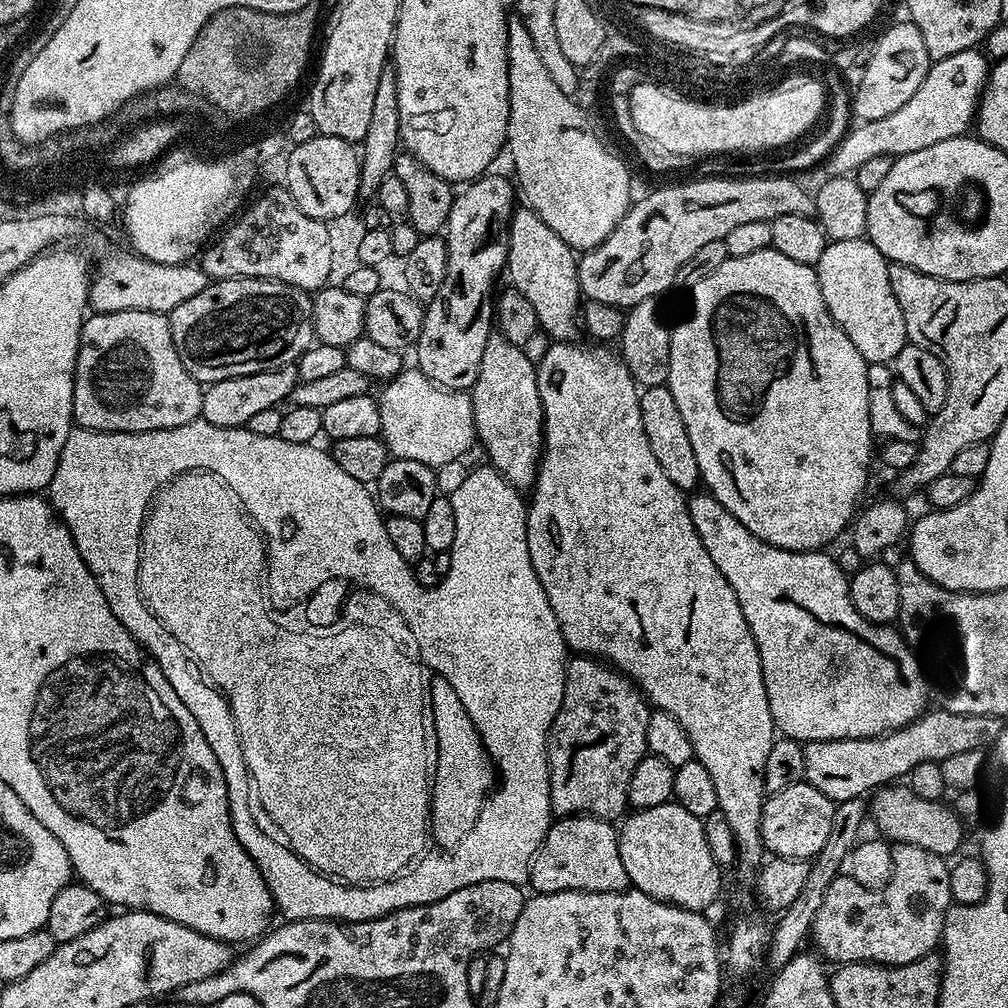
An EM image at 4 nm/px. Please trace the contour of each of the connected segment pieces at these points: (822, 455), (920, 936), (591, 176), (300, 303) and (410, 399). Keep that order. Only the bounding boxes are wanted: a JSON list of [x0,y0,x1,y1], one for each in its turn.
[[667,248,874,552],[810,844,953,968],[506,18,632,250],[168,276,316,386],[377,366,476,470]]

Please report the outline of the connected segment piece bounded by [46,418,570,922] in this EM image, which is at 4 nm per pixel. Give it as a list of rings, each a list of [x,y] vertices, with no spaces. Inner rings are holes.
[[[197,418],[186,422],[186,426],[174,426],[173,428],[163,428],[162,430],[146,430],[145,432],[95,432],[89,428],[82,428],[79,426],[73,427],[72,433],[66,438],[66,446],[62,446],[62,454],[58,458],[58,466],[54,470],[54,478],[50,481],[46,489],[46,499],[52,506],[52,511],[59,516],[61,522],[65,524],[70,530],[70,534],[74,538],[74,542],[78,546],[78,554],[82,554],[82,562],[86,562],[86,566],[94,574],[94,578],[98,582],[98,587],[102,590],[102,594],[106,598],[106,603],[110,606],[110,610],[114,610],[114,618],[118,618],[118,622],[122,622],[122,626],[126,626],[128,633],[140,643],[140,647],[145,649],[149,656],[156,661],[156,665],[162,670],[162,674],[166,674],[166,682],[170,682],[170,686],[174,686],[174,694],[178,694],[178,698],[182,698],[182,702],[186,706],[186,710],[190,710],[190,714],[194,714],[194,718],[198,722],[198,726],[202,730],[202,734],[206,738],[206,742],[210,742],[210,746],[214,750],[214,758],[218,758],[218,762],[224,771],[224,781],[228,787],[228,806],[232,810],[232,825],[234,826],[234,834],[238,838],[238,842],[242,842],[242,846],[248,845],[248,836],[252,836],[252,840],[256,840],[256,844],[260,844],[260,831],[256,829],[255,824],[248,819],[247,806],[247,786],[251,782],[253,795],[249,796],[253,802],[252,808],[256,808],[256,820],[260,820],[260,824],[264,824],[264,828],[268,828],[270,832],[276,832],[276,836],[280,836],[280,840],[288,840],[288,844],[292,844],[292,848],[296,848],[296,852],[300,852],[300,856],[308,856],[308,860],[312,860],[312,864],[320,864],[320,868],[328,868],[328,872],[340,872],[340,876],[348,876],[348,880],[366,880],[370,878],[373,881],[371,887],[367,885],[361,887],[349,886],[348,888],[333,887],[327,880],[312,880],[312,872],[308,872],[308,892],[304,892],[304,888],[296,888],[296,872],[268,872],[265,878],[266,886],[272,895],[272,903],[275,911],[284,915],[285,921],[290,920],[349,920],[350,922],[358,922],[359,920],[373,920],[379,916],[390,914],[394,910],[402,910],[410,906],[422,906],[430,902],[438,902],[438,898],[446,898],[446,894],[454,894],[454,890],[462,890],[462,886],[474,886],[478,882],[490,882],[497,880],[498,882],[510,882],[511,884],[519,884],[521,886],[528,884],[528,871],[532,865],[534,854],[539,850],[540,843],[546,838],[548,827],[554,823],[554,813],[552,811],[552,803],[550,802],[550,774],[548,773],[548,732],[552,728],[552,719],[558,714],[558,710],[562,706],[562,694],[564,693],[564,683],[566,682],[566,666],[569,661],[570,649],[564,643],[562,638],[562,630],[558,626],[558,618],[554,618],[554,610],[550,610],[550,598],[546,598],[546,590],[542,590],[542,582],[538,582],[538,574],[534,574],[534,562],[530,562],[530,546],[526,542],[526,526],[528,525],[528,509],[526,507],[526,500],[521,489],[510,486],[510,482],[506,482],[506,478],[502,478],[502,474],[496,471],[491,466],[483,466],[484,468],[472,468],[468,470],[463,479],[462,486],[450,495],[452,505],[454,506],[454,518],[458,522],[458,534],[454,534],[454,542],[452,543],[452,557],[450,558],[450,571],[448,574],[441,577],[440,582],[434,588],[426,588],[424,596],[416,596],[416,604],[414,600],[414,592],[412,588],[406,586],[418,586],[415,581],[415,576],[412,573],[413,565],[407,564],[405,560],[398,554],[398,550],[394,550],[394,545],[390,543],[390,537],[386,534],[386,526],[384,525],[385,517],[382,515],[381,509],[378,507],[378,501],[370,491],[369,485],[358,482],[358,478],[353,478],[352,475],[346,474],[346,470],[342,470],[342,466],[338,466],[338,462],[334,462],[331,451],[316,448],[315,443],[299,444],[298,442],[286,442],[280,435],[271,436],[270,438],[261,438],[259,434],[254,434],[247,428],[231,428],[230,426],[214,426],[214,422],[206,422],[202,418]],[[160,472],[184,472],[181,476],[176,476],[160,493],[156,496],[156,501],[152,504],[152,509],[148,512],[148,503],[152,500],[152,495],[160,488]],[[244,508],[248,511],[248,516],[254,523],[260,527],[260,532],[264,535],[264,540],[268,543],[268,548],[264,548],[264,544],[260,541],[260,536],[256,533],[256,528],[250,521],[244,517]],[[330,574],[338,574],[338,576],[348,576],[348,578],[362,578],[362,582],[372,584],[378,592],[384,594],[392,594],[392,598],[400,598],[400,600],[380,600],[380,596],[364,596],[364,600],[340,600],[340,604],[320,604],[320,616],[312,616],[312,600],[308,600],[308,596],[304,596],[304,600],[300,600],[300,604],[292,604],[294,600],[302,598],[302,592],[306,590],[306,594],[312,588],[312,580],[322,580],[322,576],[330,578]],[[400,606],[408,606],[412,610],[412,614],[416,614],[416,608],[420,612],[422,608],[422,618],[426,620],[438,620],[438,638],[432,642],[432,638],[428,640],[428,660],[432,666],[440,668],[446,676],[447,681],[452,686],[453,690],[458,695],[462,706],[466,710],[466,714],[472,719],[474,726],[480,736],[483,737],[484,746],[487,749],[491,759],[494,761],[495,771],[498,773],[498,783],[495,785],[494,791],[488,796],[484,805],[481,808],[481,814],[474,826],[471,827],[470,832],[466,834],[462,842],[458,842],[450,850],[428,850],[425,851],[422,862],[418,862],[412,870],[406,870],[406,874],[402,878],[394,878],[392,882],[385,882],[382,884],[375,884],[374,881],[380,876],[392,876],[392,872],[396,872],[396,868],[400,868],[400,864],[404,864],[404,860],[408,860],[408,856],[412,856],[412,852],[416,852],[416,848],[426,848],[429,843],[429,816],[431,814],[432,806],[432,783],[435,782],[435,767],[438,765],[438,740],[435,737],[434,716],[428,712],[426,699],[428,692],[426,689],[426,678],[421,672],[416,671],[415,664],[409,664],[404,656],[400,656],[400,652],[396,652],[395,644],[391,640],[385,639],[385,634],[377,635],[376,632],[361,631],[360,628],[355,630],[343,632],[338,637],[334,636],[334,628],[338,626],[358,626],[358,620],[362,622],[388,622],[396,617],[400,612]],[[184,648],[197,660],[198,663],[204,667],[204,672],[221,688],[222,691],[228,695],[228,700],[216,688],[211,688],[204,680],[199,680],[196,677],[196,672],[192,669],[192,660],[184,653]]]

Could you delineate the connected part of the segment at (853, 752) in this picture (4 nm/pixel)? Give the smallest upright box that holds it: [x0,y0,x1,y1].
[803,710,1006,802]

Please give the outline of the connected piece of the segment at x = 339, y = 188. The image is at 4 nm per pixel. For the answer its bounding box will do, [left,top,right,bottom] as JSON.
[283,135,360,222]

